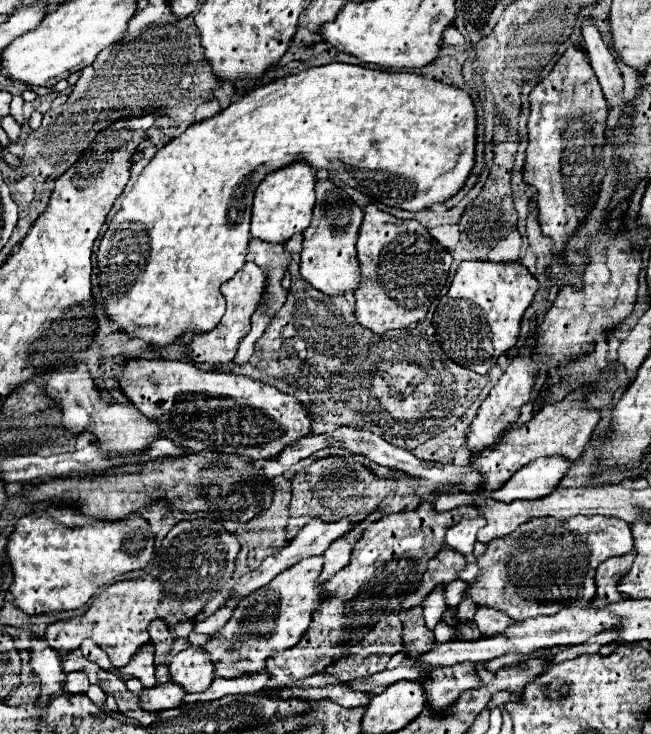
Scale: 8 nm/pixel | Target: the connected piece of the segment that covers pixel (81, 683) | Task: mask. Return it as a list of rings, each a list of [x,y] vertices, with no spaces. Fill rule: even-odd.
[[[70,672],[62,692],[64,694],[84,694],[88,690],[88,686],[90,686],[90,682],[88,682],[88,676],[84,676],[84,672]]]

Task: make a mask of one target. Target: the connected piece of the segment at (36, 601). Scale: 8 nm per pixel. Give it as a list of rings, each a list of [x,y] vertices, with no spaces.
[[[140,514],[118,522],[94,520],[92,524],[78,528],[66,528],[54,518],[46,516],[24,516],[22,520],[18,520],[18,526],[10,536],[8,556],[14,570],[14,584],[10,592],[18,608],[22,608],[30,616],[60,610],[78,610],[92,598],[92,594],[100,586],[112,584],[124,572],[146,568],[154,556],[154,534],[150,530],[150,524]]]

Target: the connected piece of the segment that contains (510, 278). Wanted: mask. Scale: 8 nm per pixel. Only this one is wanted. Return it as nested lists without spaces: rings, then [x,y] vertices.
[[[462,262],[454,274],[450,290],[434,312],[436,338],[442,350],[456,364],[488,374],[498,356],[512,350],[520,338],[520,322],[526,308],[534,302],[538,280],[520,262]]]

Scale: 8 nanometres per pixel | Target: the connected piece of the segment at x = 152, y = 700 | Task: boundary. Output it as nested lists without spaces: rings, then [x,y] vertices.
[[[164,682],[152,688],[144,688],[138,698],[140,698],[140,708],[144,708],[146,712],[160,712],[160,710],[178,708],[184,696],[186,692],[182,686],[174,682]]]

